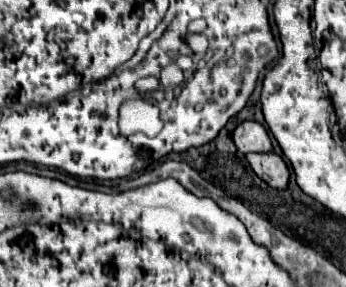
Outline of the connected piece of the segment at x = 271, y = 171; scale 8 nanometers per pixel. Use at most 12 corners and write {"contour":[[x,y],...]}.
{"contour":[[249,154],[253,172],[271,188],[289,186],[289,168],[281,156]]}

